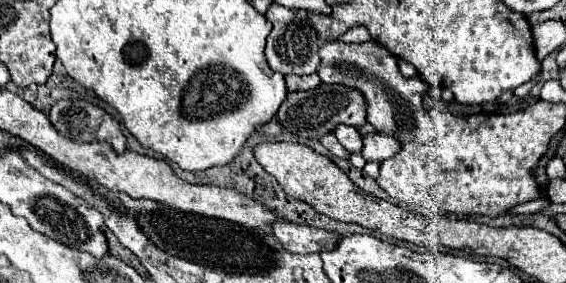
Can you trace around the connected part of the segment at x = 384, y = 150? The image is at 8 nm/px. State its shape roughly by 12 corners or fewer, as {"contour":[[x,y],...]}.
{"contour":[[374,132],[362,138],[362,156],[382,162],[400,152],[394,136]]}

